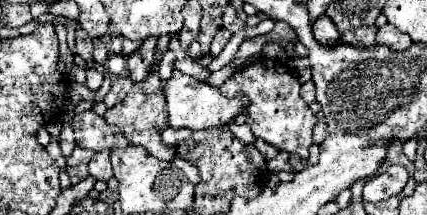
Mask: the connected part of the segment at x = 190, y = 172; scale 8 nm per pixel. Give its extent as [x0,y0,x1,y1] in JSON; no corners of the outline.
[171,155,199,185]

